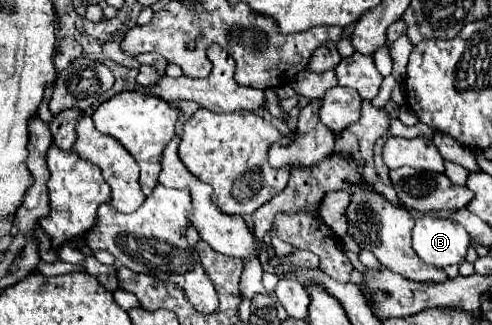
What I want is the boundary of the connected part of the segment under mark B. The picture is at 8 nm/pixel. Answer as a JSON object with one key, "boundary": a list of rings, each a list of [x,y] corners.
{"boundary":[[[423,215],[413,227],[413,249],[427,265],[459,265],[465,259],[469,243],[467,231],[451,219]]]}

